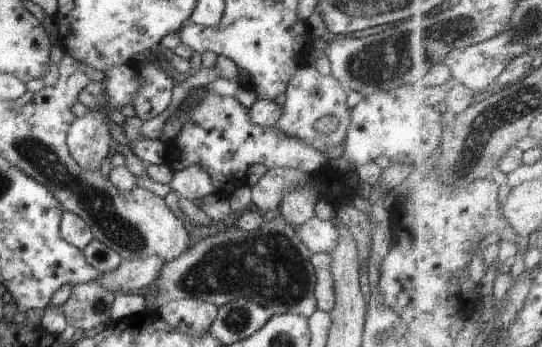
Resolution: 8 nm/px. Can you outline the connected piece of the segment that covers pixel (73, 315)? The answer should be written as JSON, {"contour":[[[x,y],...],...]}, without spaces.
{"contour":[[[95,281],[71,285],[71,295],[60,306],[67,326],[87,331],[106,323],[114,294]]]}

